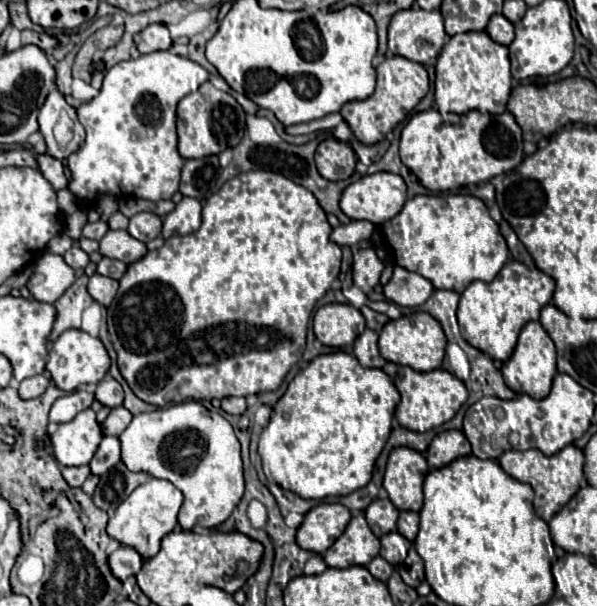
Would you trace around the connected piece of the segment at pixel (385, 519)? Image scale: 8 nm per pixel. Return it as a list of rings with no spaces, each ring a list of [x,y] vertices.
[[[374,499],[366,507],[366,521],[376,537],[382,537],[396,529],[398,509],[388,499]]]

